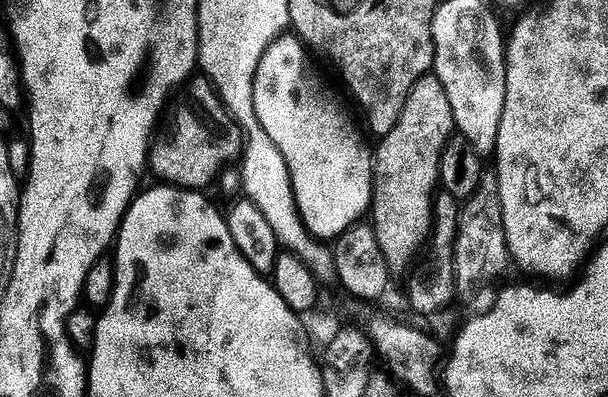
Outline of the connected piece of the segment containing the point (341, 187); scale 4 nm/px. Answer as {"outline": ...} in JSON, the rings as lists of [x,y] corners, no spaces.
{"outline":[[[281,36],[273,40],[258,64],[258,76],[254,76],[254,112],[258,112],[258,120],[266,128],[266,136],[274,140],[278,152],[285,157],[297,211],[305,227],[313,237],[328,244],[341,238],[363,219],[360,218],[363,214],[365,217],[371,211],[374,154],[356,131],[351,116],[340,107],[339,100],[312,75],[308,58],[309,51],[299,38]]]}

